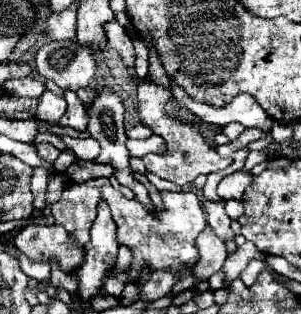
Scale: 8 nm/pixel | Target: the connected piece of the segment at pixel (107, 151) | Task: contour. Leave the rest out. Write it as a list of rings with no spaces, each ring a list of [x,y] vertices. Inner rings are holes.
[[[101,90],[101,92],[97,92],[97,96],[95,96],[93,108],[89,108],[87,112],[89,112],[87,132],[101,144],[101,154],[97,156],[97,162],[101,162],[101,164],[111,164],[111,166],[115,168],[115,174],[113,174],[113,176],[115,176],[123,186],[131,188],[131,190],[135,192],[135,198],[137,198],[141,204],[145,204],[147,210],[153,210],[153,202],[151,202],[151,198],[149,198],[147,188],[135,178],[135,174],[133,174],[133,170],[131,170],[131,164],[129,164],[131,154],[129,154],[127,146],[125,146],[127,136],[125,136],[125,126],[123,126],[123,104],[121,104],[119,96],[113,94],[113,92],[109,92],[109,90]]]

